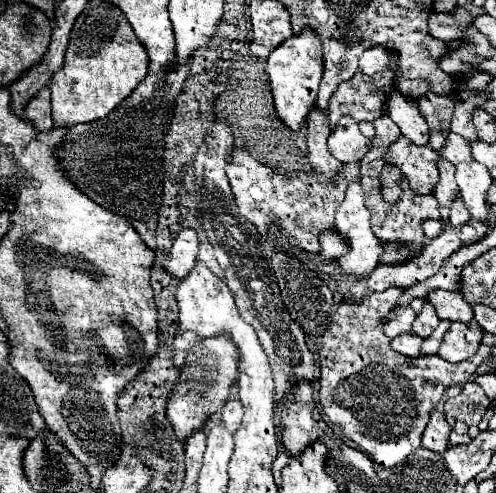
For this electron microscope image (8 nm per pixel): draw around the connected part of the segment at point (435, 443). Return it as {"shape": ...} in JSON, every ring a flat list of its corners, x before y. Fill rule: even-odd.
{"shape":[[435,410,435,412,431,412,431,420,423,432,423,446,427,450,443,454,449,448,449,444,447,444,449,434,451,434,451,426,447,424,445,416,439,410]]}

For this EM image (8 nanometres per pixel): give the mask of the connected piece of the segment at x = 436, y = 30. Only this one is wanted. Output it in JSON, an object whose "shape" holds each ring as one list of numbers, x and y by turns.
{"shape":[[459,6,451,14,437,14,437,12,431,14,429,28,431,28,431,34,435,34,435,38,449,42,449,40,461,38,467,32,467,28,471,26,471,22,473,22,471,12]]}

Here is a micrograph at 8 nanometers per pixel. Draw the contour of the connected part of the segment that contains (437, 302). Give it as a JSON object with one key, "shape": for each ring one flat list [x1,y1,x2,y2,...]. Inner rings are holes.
{"shape":[[435,290,427,294,427,300,435,306,437,316,441,320,457,320,463,324,469,324,473,320,473,308,463,300,459,292,447,292,447,290]]}

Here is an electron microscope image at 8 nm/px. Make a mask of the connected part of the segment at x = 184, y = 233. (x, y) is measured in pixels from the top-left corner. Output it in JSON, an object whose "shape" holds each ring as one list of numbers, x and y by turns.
{"shape":[[193,228,181,230,175,244,173,244,173,252,169,252,163,268,183,280,187,276,187,272,191,272,191,268,195,266,199,246,201,246,201,242,199,242,199,236]]}

